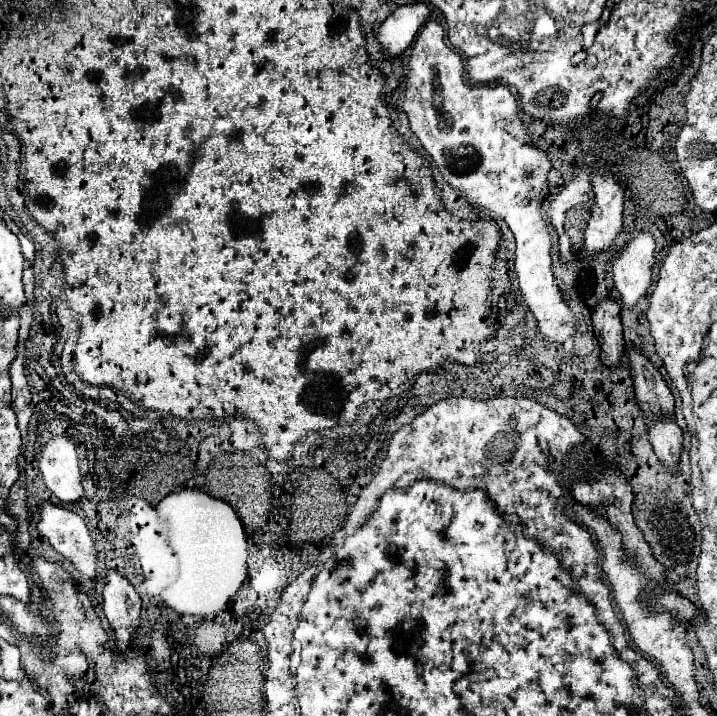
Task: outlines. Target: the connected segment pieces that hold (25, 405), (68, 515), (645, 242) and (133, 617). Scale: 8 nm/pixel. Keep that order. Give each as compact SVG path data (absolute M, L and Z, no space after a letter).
M12 365L10 369L10 379L12 379L12 407L18 415L18 427L22 433L26 433L28 429L28 421L32 417L32 409L30 409L30 389L24 377L24 369L22 365Z
M42 501L38 505L38 515L40 515L40 521L36 523L36 529L38 529L40 537L48 539L48 543L60 555L64 555L68 561L72 561L82 577L94 579L96 577L96 547L94 547L94 541L86 529L84 519L80 515L76 515L74 511L62 507L58 503L52 503L52 501Z
M638 231L614 257L614 285L626 307L634 307L652 283L654 247L652 233Z
M106 571L106 585L104 585L104 615L110 621L112 629L116 631L118 651L128 649L132 637L138 629L140 619L140 595L124 579L118 571Z

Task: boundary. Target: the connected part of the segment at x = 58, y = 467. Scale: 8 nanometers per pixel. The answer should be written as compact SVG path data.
M52 437L40 453L40 473L46 487L60 501L78 501L84 491L80 485L80 469L76 459L76 445L66 437Z

